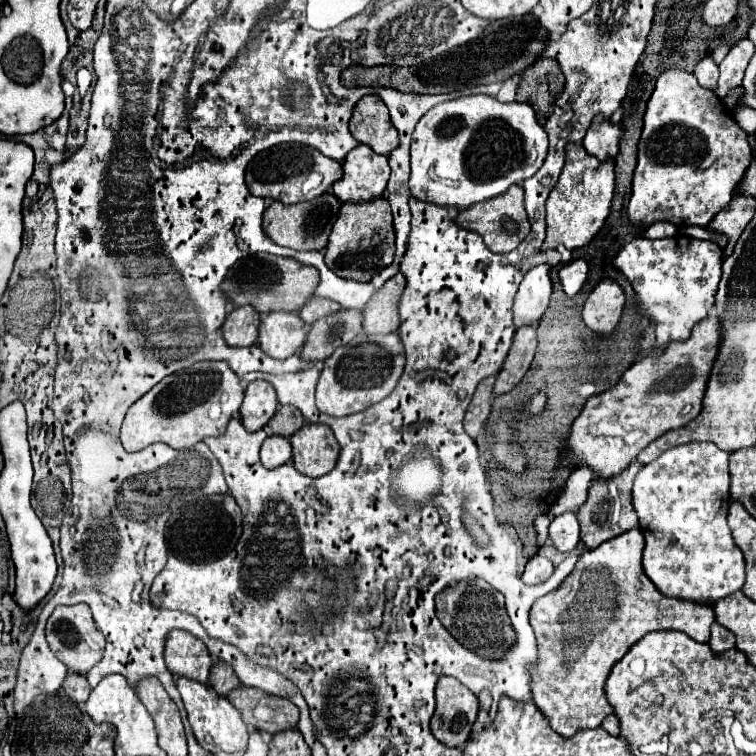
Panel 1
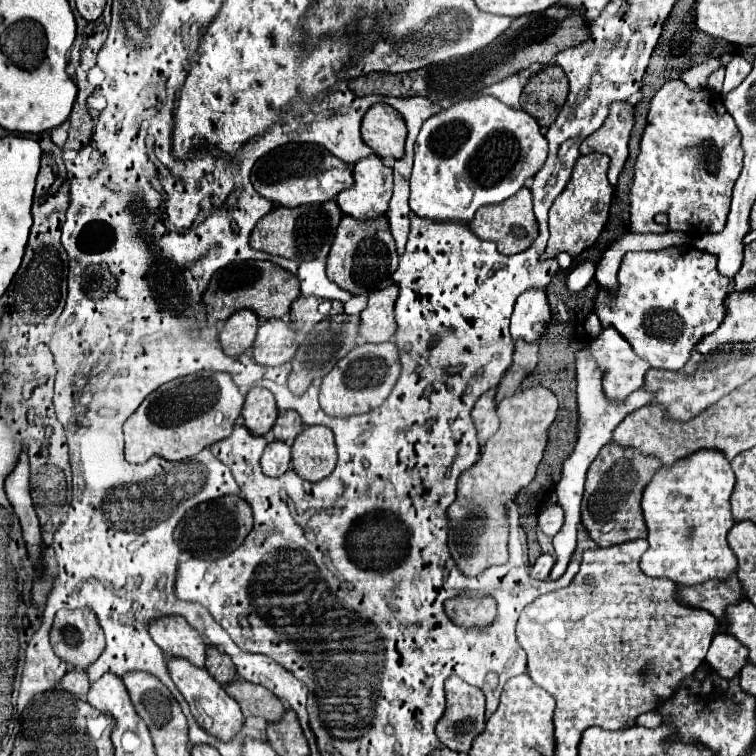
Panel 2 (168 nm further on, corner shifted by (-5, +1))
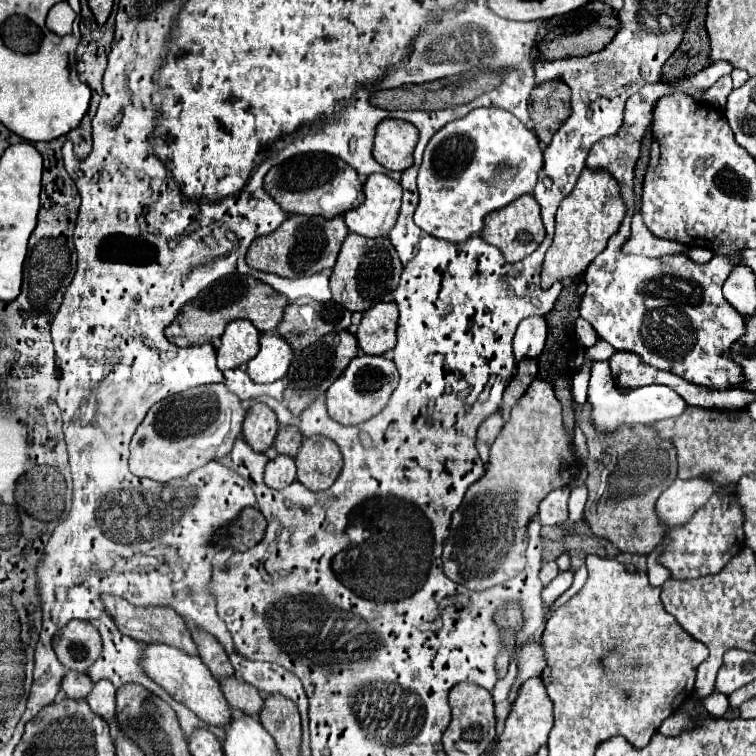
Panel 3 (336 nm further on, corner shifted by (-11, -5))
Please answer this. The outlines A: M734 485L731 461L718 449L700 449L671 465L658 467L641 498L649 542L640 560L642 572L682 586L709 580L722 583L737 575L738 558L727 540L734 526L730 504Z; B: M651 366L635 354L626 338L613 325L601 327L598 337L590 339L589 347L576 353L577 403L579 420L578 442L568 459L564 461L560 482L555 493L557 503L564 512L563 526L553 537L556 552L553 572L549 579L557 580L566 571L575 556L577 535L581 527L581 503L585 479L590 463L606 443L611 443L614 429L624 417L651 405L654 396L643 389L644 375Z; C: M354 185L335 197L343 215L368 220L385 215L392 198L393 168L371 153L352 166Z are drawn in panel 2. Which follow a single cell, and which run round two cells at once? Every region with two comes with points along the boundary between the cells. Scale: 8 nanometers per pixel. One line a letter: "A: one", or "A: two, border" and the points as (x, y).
A: one
B: two, border (588, 348), (600, 372), (602, 393), (609, 400), (618, 402), (632, 391), (641, 388)
C: one

